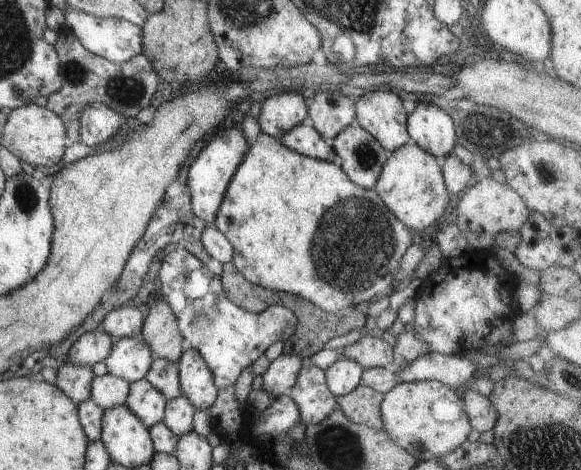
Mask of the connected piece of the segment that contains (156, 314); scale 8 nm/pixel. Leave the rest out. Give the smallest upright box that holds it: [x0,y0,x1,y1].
[139,298,184,365]

